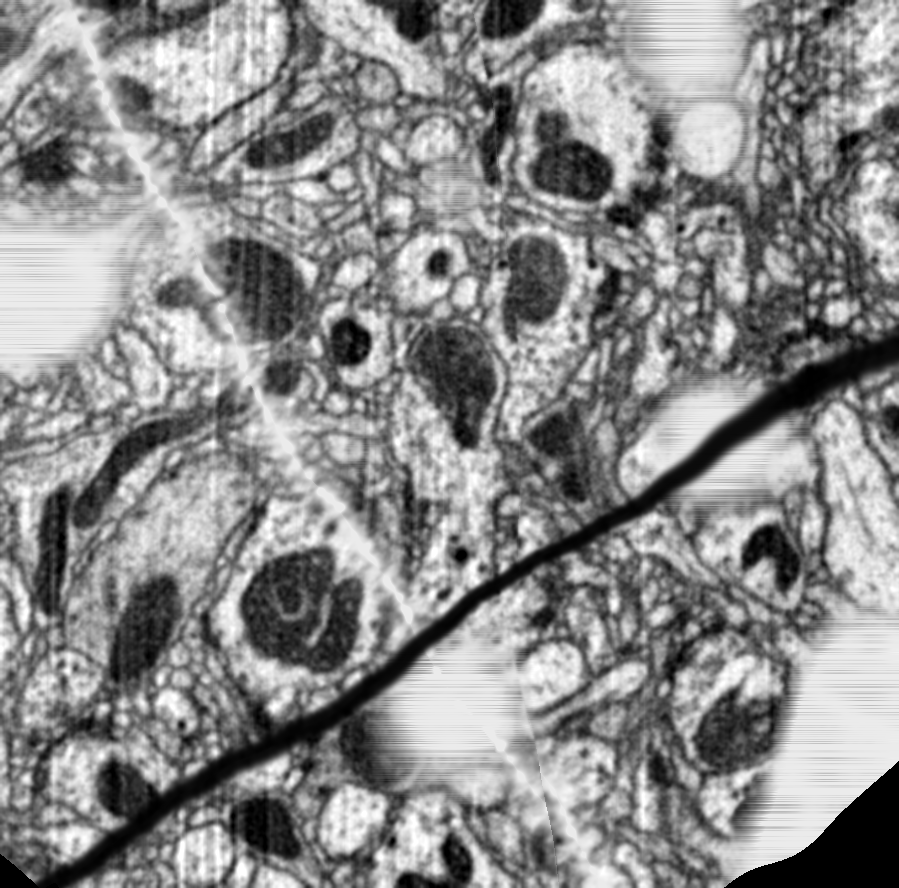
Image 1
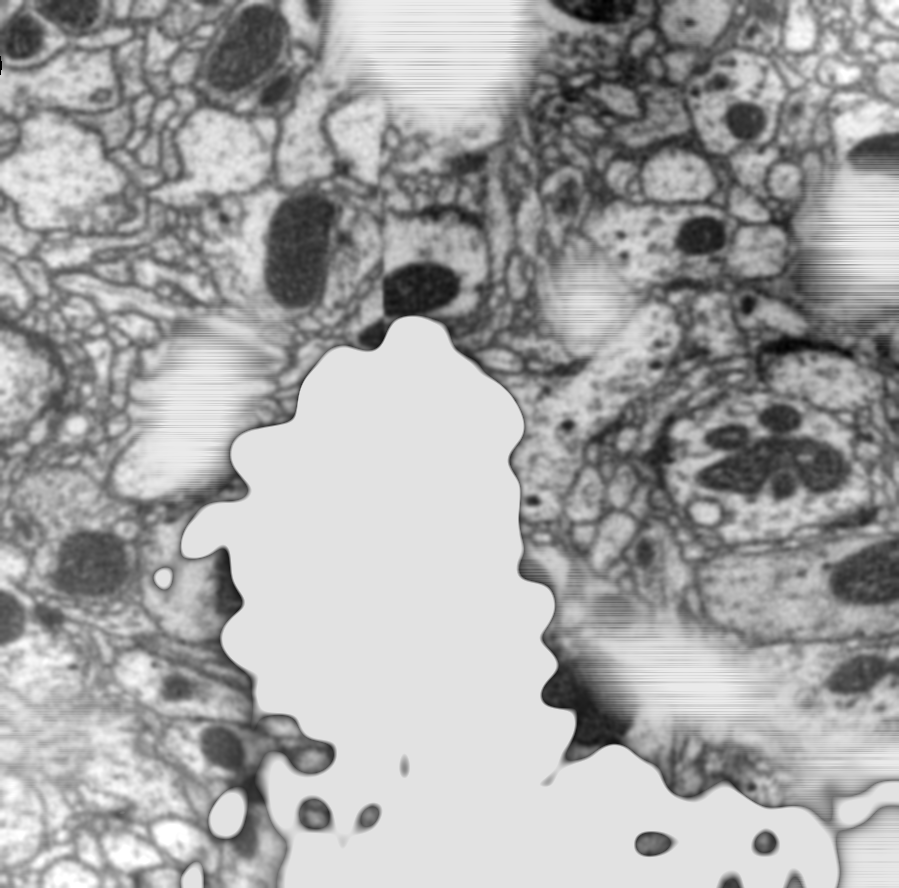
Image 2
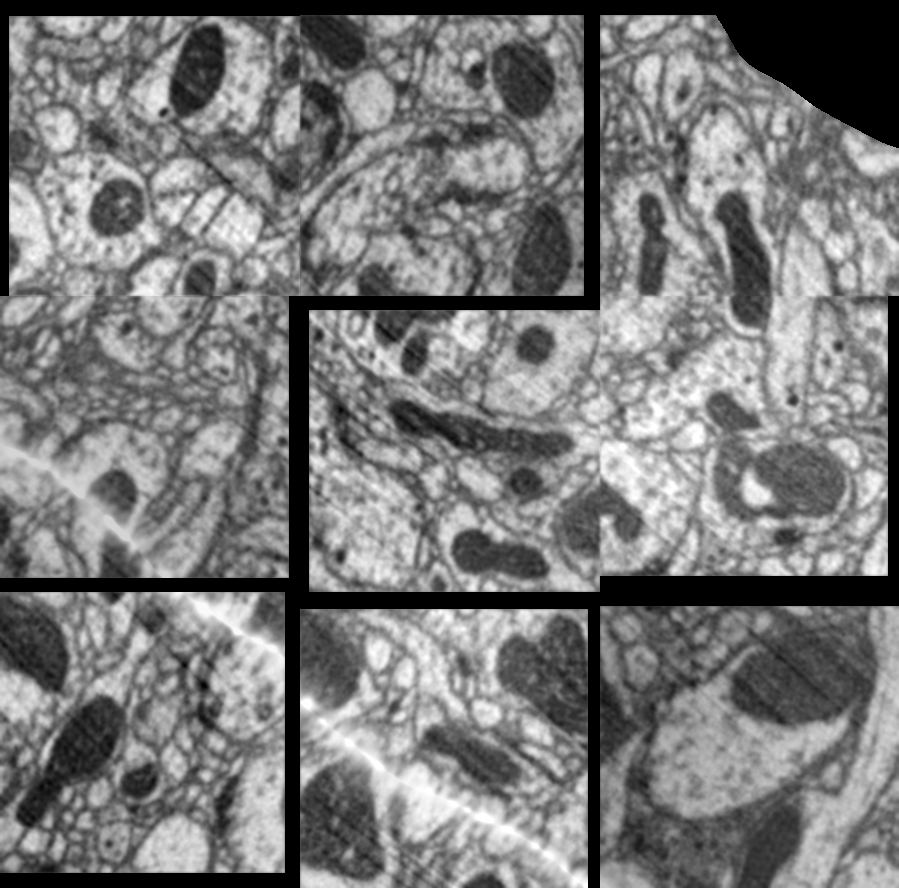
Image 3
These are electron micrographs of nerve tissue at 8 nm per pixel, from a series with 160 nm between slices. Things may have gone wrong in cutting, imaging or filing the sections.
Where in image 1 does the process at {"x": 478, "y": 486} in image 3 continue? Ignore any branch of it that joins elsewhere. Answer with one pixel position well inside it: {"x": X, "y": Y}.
{"x": 345, "y": 450}

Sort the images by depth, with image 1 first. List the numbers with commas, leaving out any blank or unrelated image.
1, 2, 3

